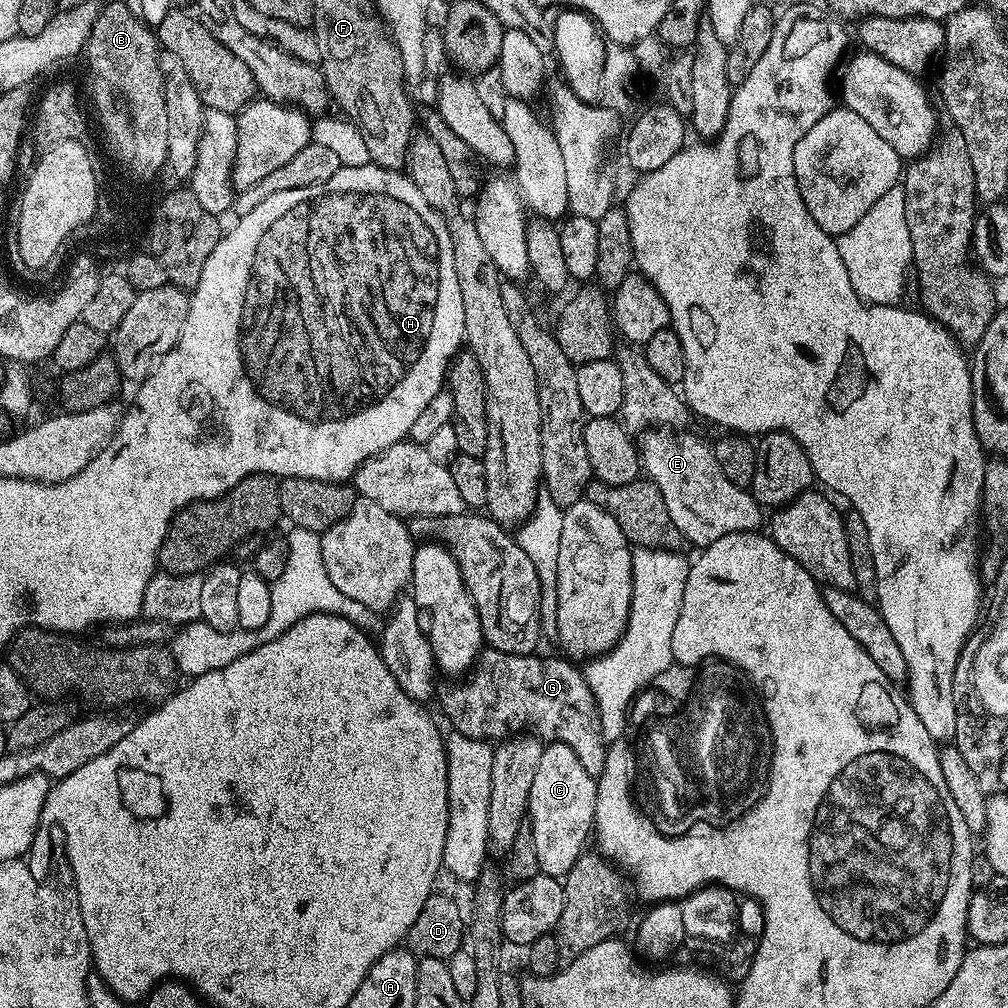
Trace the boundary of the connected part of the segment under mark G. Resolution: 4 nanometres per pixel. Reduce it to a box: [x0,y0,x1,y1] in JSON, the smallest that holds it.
[438,647,606,777]

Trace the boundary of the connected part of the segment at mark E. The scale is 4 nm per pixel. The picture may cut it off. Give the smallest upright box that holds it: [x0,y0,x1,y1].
[642,430,766,545]

